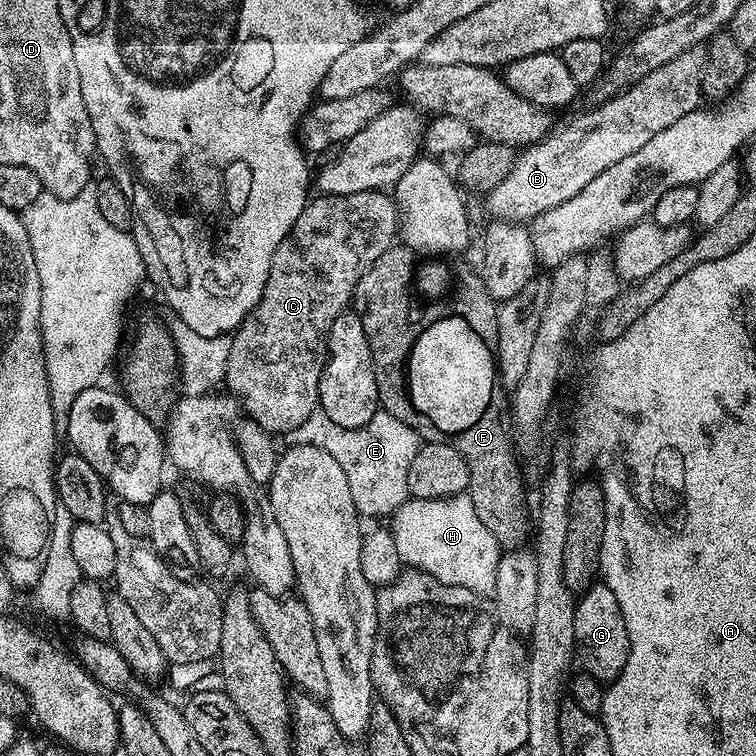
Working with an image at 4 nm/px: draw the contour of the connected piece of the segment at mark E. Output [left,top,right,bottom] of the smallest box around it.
[290,410,421,516]

